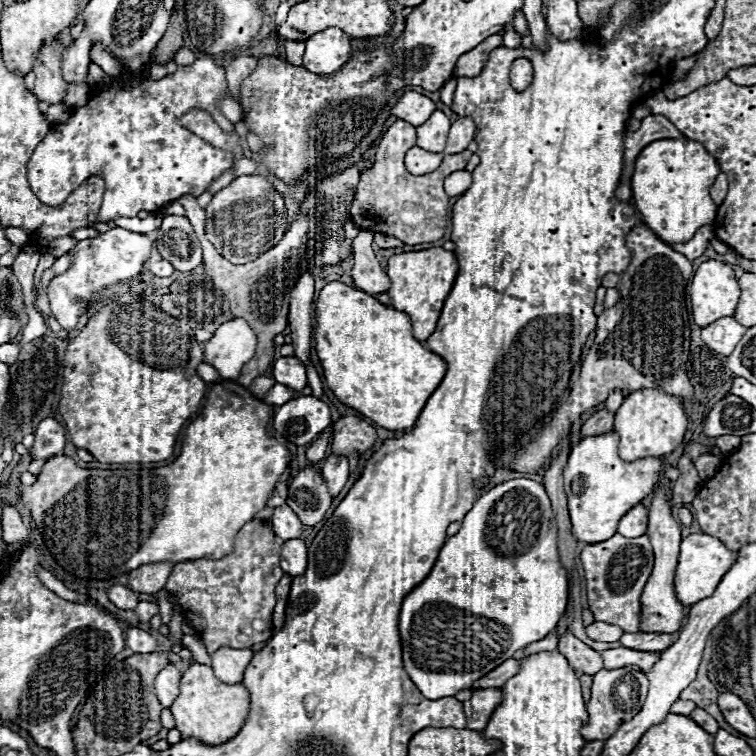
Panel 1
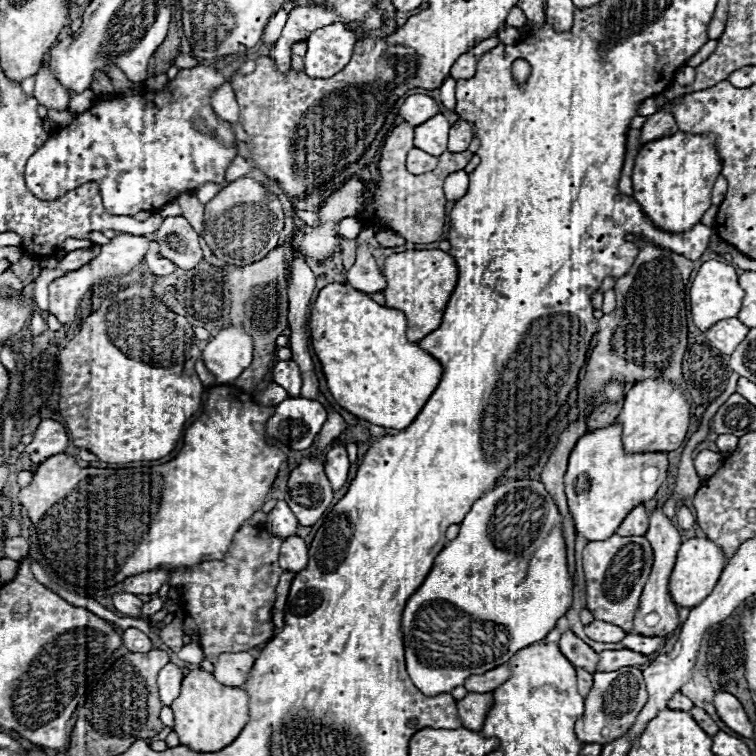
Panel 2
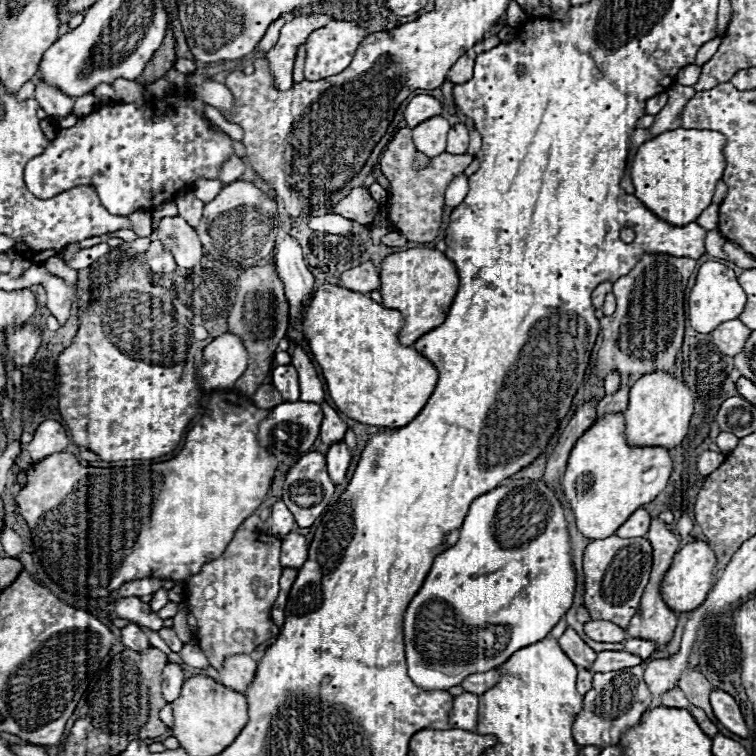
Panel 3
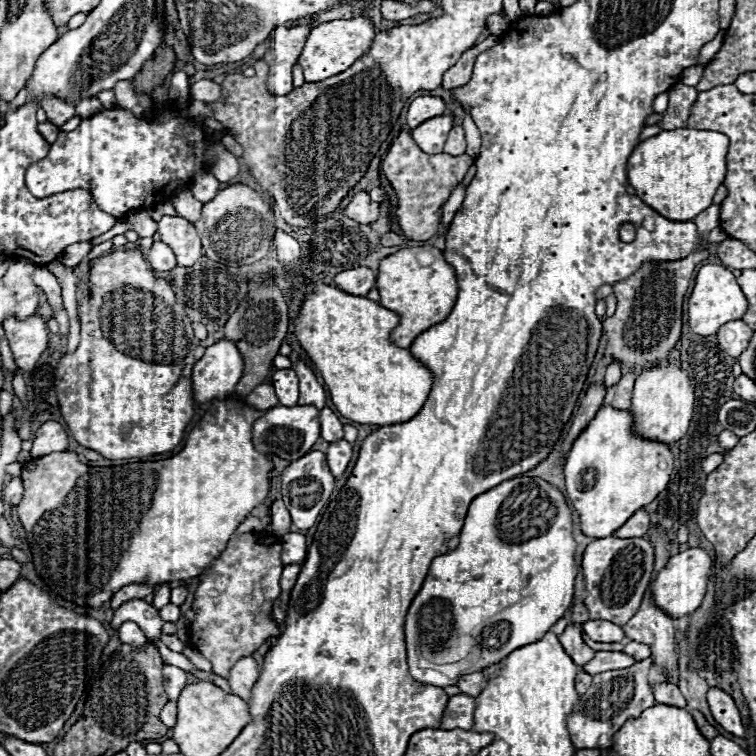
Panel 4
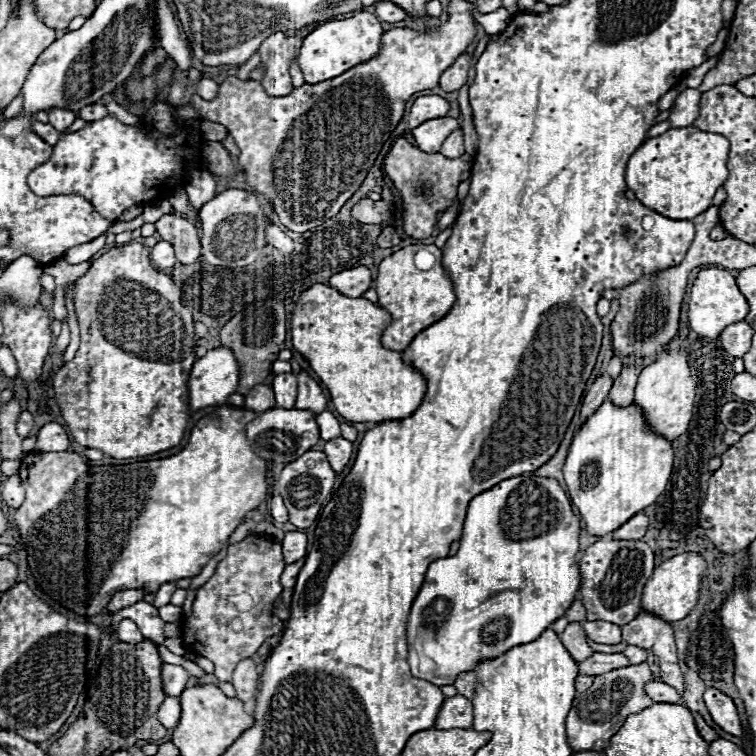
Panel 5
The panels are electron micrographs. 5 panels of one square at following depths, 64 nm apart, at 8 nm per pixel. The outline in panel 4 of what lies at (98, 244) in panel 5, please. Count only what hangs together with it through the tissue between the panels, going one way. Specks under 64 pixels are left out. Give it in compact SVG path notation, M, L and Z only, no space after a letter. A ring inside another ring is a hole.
M78 242L78 244L68 246L68 248L64 250L64 254L62 254L62 264L64 264L64 266L70 266L70 268L78 266L80 260L90 254L92 248L94 248L94 244L90 244L90 242Z

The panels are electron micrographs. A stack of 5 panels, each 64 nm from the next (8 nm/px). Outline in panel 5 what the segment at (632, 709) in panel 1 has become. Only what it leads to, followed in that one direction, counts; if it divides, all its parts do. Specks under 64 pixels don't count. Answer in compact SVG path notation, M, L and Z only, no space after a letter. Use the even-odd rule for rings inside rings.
M646 662L638 666L628 666L620 670L612 670L602 676L594 676L594 684L586 690L576 694L572 710L566 718L566 736L568 744L574 752L584 750L604 750L608 746L608 740L620 730L628 714L636 714L652 704L652 700L644 692L644 684L650 682L654 676Z

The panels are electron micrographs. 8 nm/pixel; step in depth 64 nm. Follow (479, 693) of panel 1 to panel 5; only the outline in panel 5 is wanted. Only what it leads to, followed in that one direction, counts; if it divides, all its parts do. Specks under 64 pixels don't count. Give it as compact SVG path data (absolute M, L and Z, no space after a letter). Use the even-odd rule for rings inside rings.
M460 694L446 698L438 716L434 728L448 730L448 728L470 728L472 726L472 702Z

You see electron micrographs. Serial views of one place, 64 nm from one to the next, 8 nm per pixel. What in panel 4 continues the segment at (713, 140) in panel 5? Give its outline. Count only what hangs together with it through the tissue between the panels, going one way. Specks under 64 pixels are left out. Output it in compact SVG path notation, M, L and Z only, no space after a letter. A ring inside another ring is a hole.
M696 128L664 130L634 148L626 170L628 184L660 216L674 222L688 222L712 204L712 196L726 176L726 154L728 138L720 132Z

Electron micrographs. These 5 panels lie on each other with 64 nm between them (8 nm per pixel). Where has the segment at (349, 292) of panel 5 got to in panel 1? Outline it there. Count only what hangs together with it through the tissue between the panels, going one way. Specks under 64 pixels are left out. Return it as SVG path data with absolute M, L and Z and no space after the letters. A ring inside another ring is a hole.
M362 230L354 242L352 242L352 248L354 248L354 266L352 266L352 280L354 280L354 286L366 294L382 294L382 292L388 292L390 288L390 280L386 276L386 272L382 270L382 266L378 264L376 256L374 256L374 250L370 244L373 243L374 233L370 230Z

